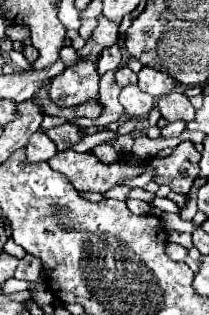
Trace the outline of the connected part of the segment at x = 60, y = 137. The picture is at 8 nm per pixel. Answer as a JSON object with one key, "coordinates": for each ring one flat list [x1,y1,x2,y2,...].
{"coordinates":[[66,122,66,124,62,124,62,126,56,126,56,128,48,128,48,130,42,130,54,144,56,144,56,148,58,150,68,150,68,148,72,148,76,142,80,142,82,140,82,132,80,132,80,128,76,126,76,124,72,124,72,122]]}

